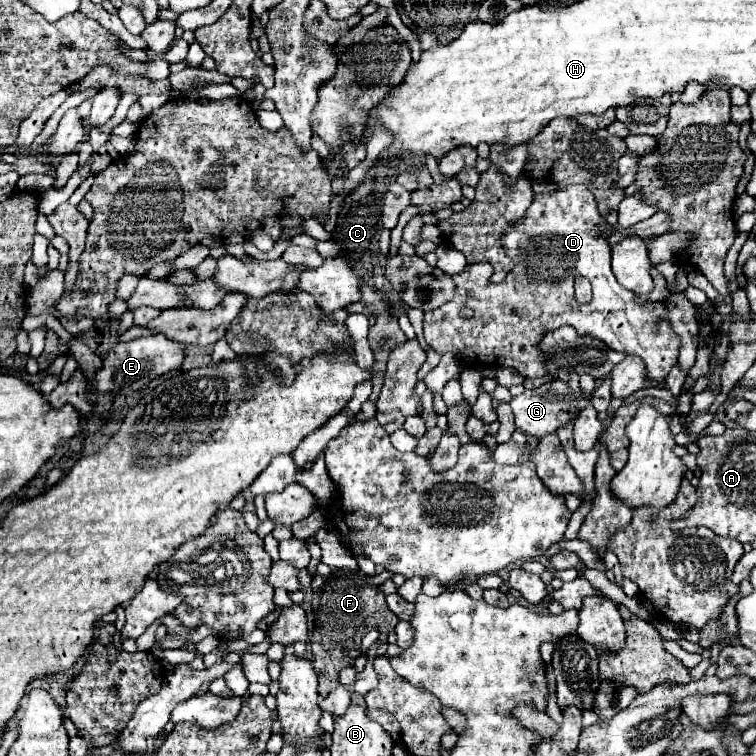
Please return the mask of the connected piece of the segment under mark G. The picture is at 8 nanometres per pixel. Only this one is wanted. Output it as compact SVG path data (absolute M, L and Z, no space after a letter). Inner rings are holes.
M561 380L545 382L535 390L525 390L511 398L509 404L515 416L515 428L537 438L553 434L559 426L571 420L571 406L567 398L569 388Z

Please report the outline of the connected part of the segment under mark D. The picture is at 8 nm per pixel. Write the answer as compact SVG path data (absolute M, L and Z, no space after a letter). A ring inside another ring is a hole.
M571 184L565 190L555 190L549 194L545 192L535 194L533 204L527 208L525 216L509 224L501 236L501 240L505 240L505 246L509 246L509 256L515 260L515 268L507 274L507 278L501 284L491 282L489 264L469 264L461 274L453 276L453 282L457 284L455 298L439 306L437 310L431 310L429 314L425 314L423 334L427 344L439 354L453 352L457 358L463 358L463 362L469 366L487 362L495 366L515 368L523 378L537 378L545 374L545 368L543 368L545 358L541 358L541 352L537 350L537 342L541 340L545 330L553 330L569 324L579 334L597 338L615 352L621 352L627 356L639 356L645 362L647 378L657 384L663 384L665 376L677 364L681 340L669 322L669 310L665 302L639 304L635 300L635 294L625 290L617 282L615 274L611 272L611 248L603 238L603 234L597 230L597 224L601 222L603 218L597 210L593 194L583 184ZM575 274L589 278L593 284L593 298L589 304L579 304L575 300L575 290L573 290ZM473 300L477 302L477 308L473 310L473 316L465 318L461 310L471 308L469 302Z

